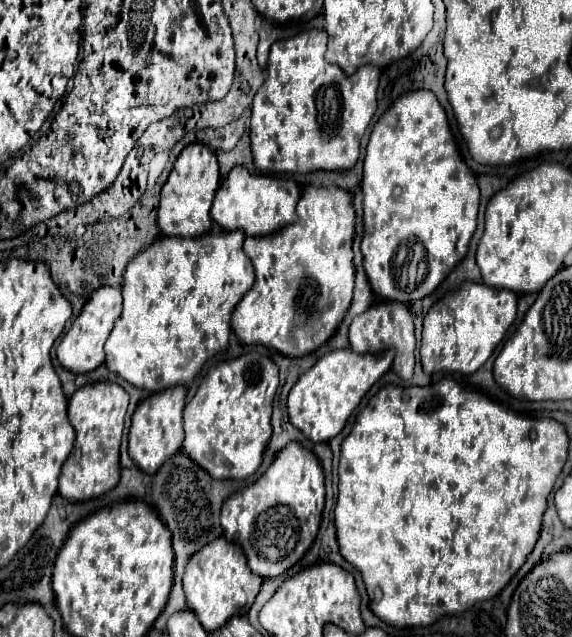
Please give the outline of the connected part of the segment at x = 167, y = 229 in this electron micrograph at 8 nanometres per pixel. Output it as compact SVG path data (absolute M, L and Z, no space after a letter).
M203 143L187 145L177 157L173 171L169 173L169 179L161 189L157 223L163 235L193 237L193 235L203 235L205 231L209 231L213 223L209 215L211 201L215 197L219 183L221 183L221 175L219 175L219 163L217 163L215 151Z

